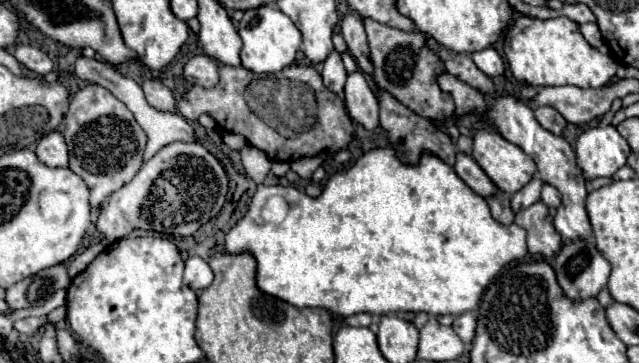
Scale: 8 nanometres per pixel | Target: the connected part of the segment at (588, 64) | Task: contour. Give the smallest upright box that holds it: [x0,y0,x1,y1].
[504,16,618,88]

